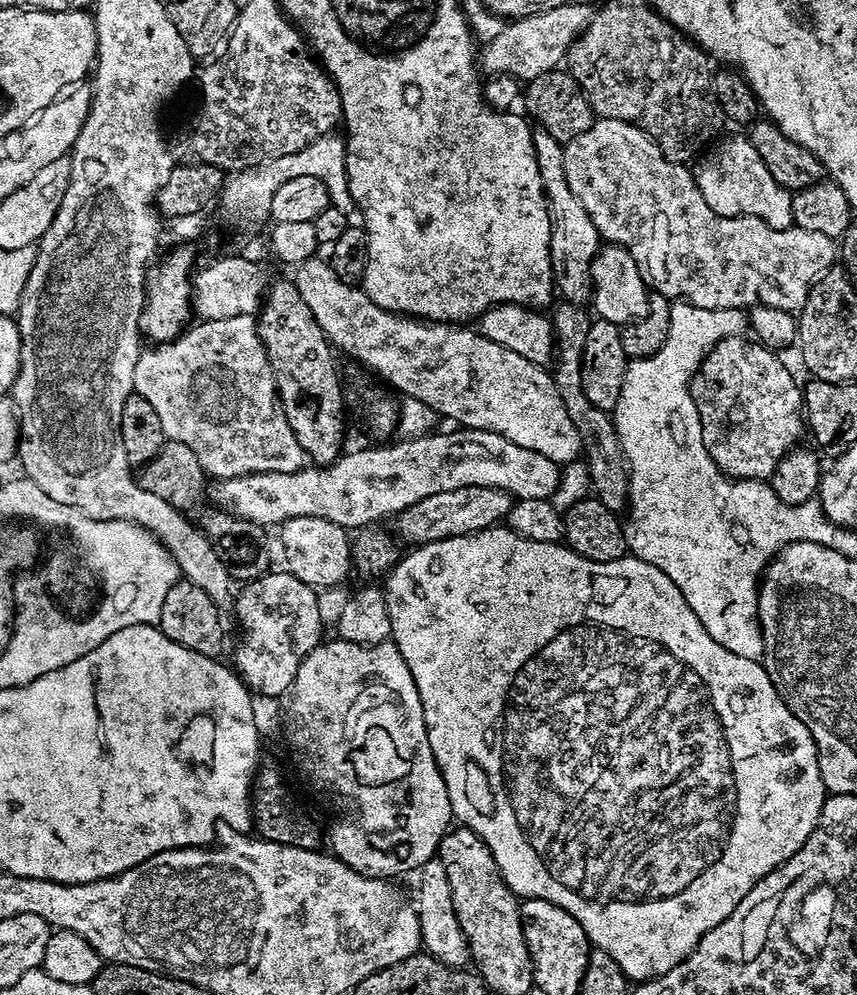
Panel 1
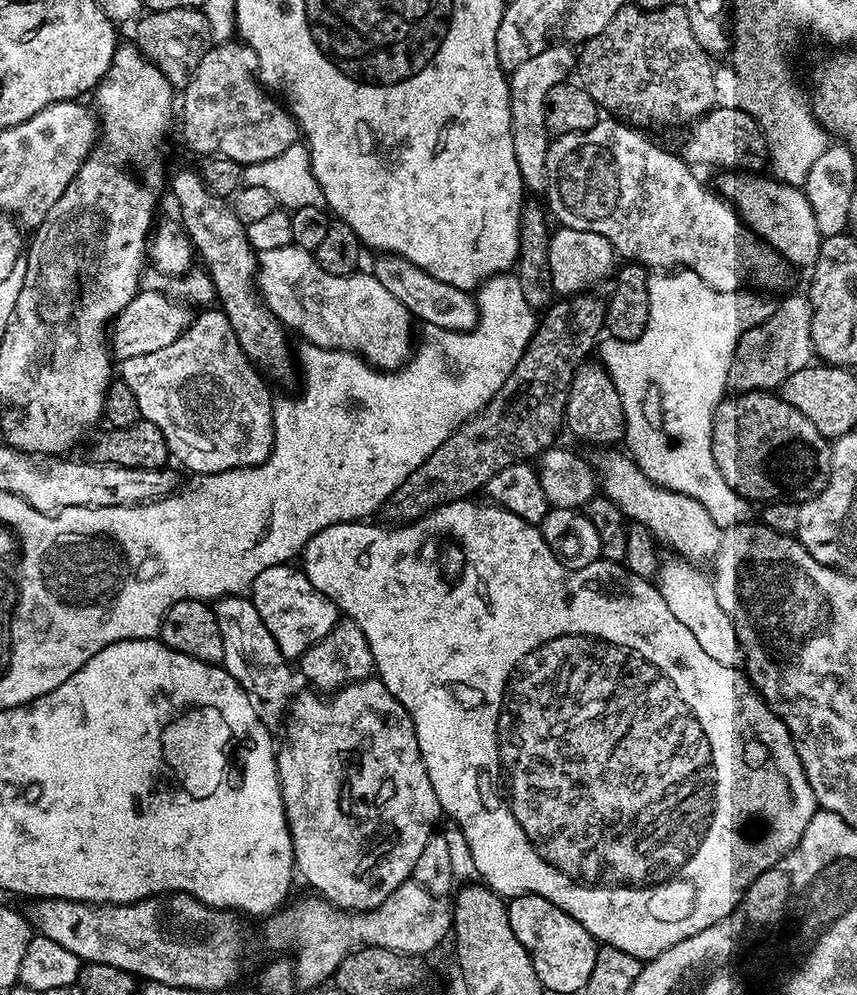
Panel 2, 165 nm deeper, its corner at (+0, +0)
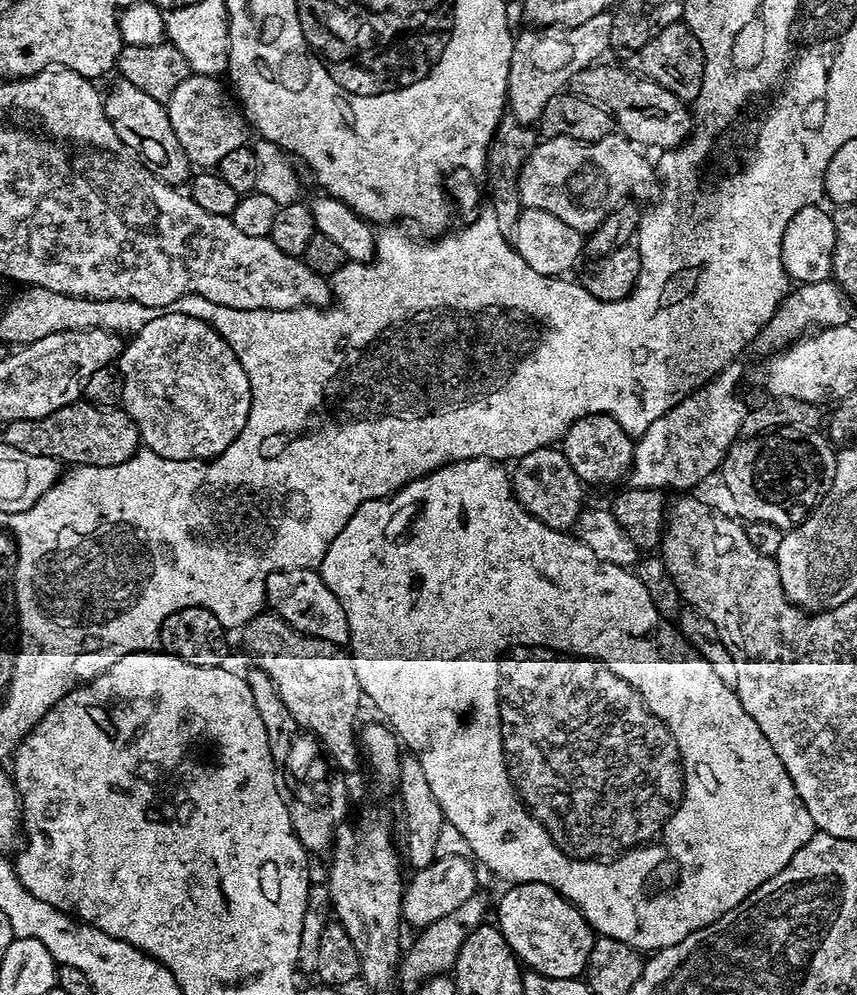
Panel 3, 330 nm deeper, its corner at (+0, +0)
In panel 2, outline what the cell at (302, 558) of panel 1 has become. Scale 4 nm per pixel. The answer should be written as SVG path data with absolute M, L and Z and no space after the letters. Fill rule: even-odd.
M476 498L455 500L449 504L438 506L433 512L427 512L422 519L403 526L379 528L376 524L368 524L372 522L335 524L310 538L310 542L302 553L302 561L304 560L302 571L306 574L306 578L310 578L310 582L314 582L314 586L318 590L322 590L322 594L326 594L326 598L333 600L337 609L347 619L352 620L361 628L362 634L365 635L366 641L369 643L370 653L373 655L375 675L384 683L386 690L390 690L390 694L394 694L394 698L398 698L398 702L402 702L402 706L414 722L418 746L428 771L428 777L434 786L434 794L438 798L443 815L456 820L457 826L460 827L460 832L464 835L465 842L468 843L468 852L472 855L472 864L476 867L477 874L480 875L477 877L487 884L493 892L499 892L501 897L504 898L529 894L546 898L550 902L554 902L554 906L558 906L563 912L570 914L570 918L574 918L579 924L586 926L586 930L591 932L601 945L616 947L618 950L636 957L641 962L647 962L655 956L661 956L666 950L670 950L670 946L674 946L678 942L706 930L707 927L713 926L714 923L726 918L739 906L748 885L753 880L758 879L767 868L777 864L782 856L788 855L802 838L810 818L818 810L814 790L810 786L802 762L794 750L792 735L788 733L788 727L768 707L764 697L753 689L747 675L740 668L722 666L722 662L714 662L714 658L710 658L710 654L706 654L706 650L702 650L702 646L698 646L694 634L690 634L690 630L686 630L686 626L682 626L682 622L678 622L678 618L674 618L670 606L666 606L666 598L662 598L659 587L651 579L634 575L625 568L623 563L603 558L596 560L590 566L577 568L571 574L566 574L566 569L561 564L560 559L552 553L550 546L546 546L537 525L518 518L518 514L510 514L510 510L499 508L497 504L483 503L479 504ZM583 640L584 652L580 652L580 643ZM560 648L565 648L565 652L560 653ZM531 664L532 668L528 668ZM583 664L584 668L580 668Z

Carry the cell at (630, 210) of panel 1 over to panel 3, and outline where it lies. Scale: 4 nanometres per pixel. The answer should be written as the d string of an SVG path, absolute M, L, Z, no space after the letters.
M623 134L597 140L575 140L565 136L541 139L521 167L518 190L524 208L546 210L581 234L593 232L611 214L622 198L653 183L654 168L641 149Z

